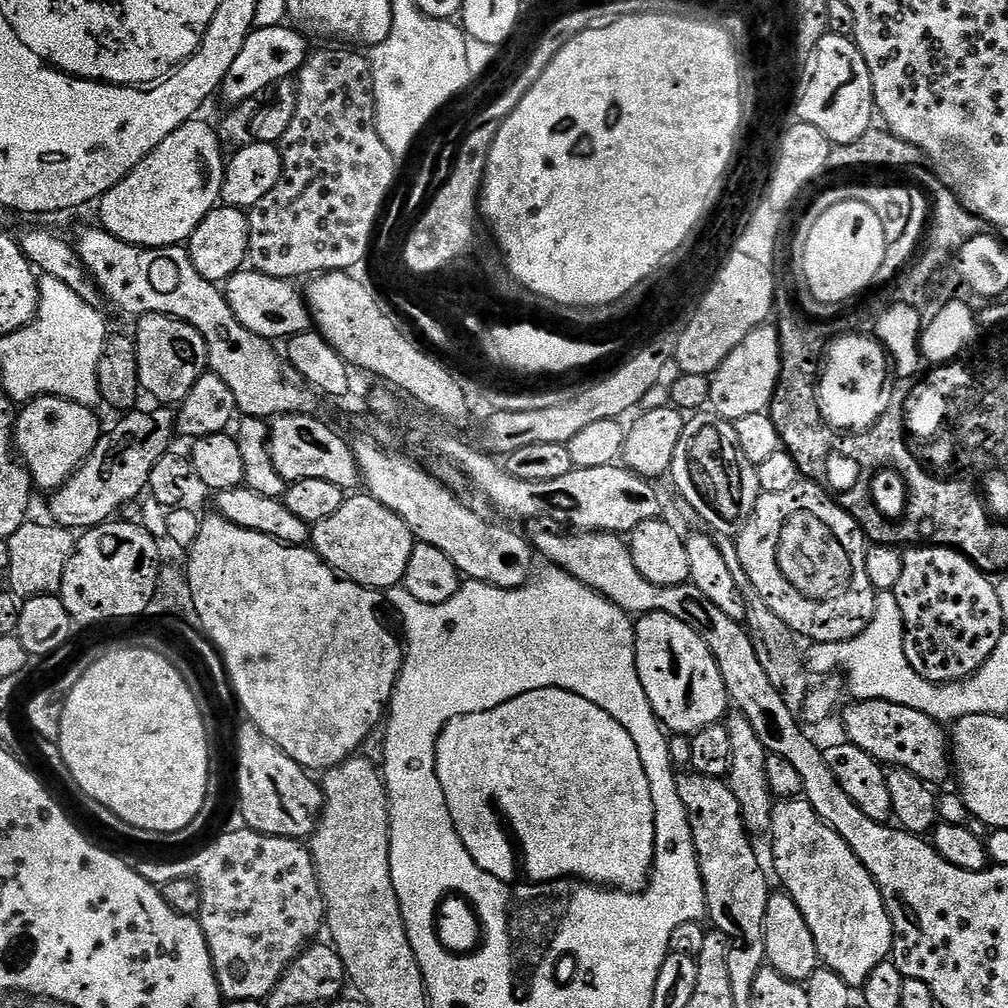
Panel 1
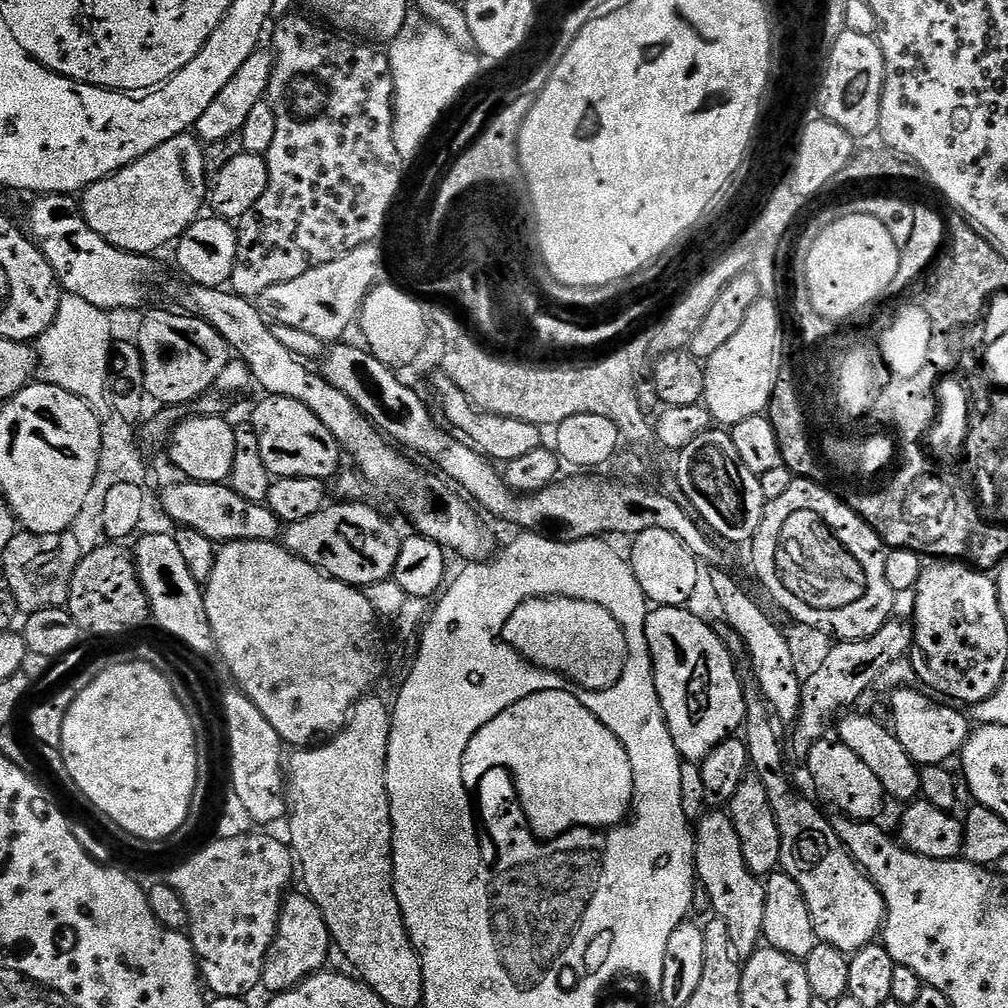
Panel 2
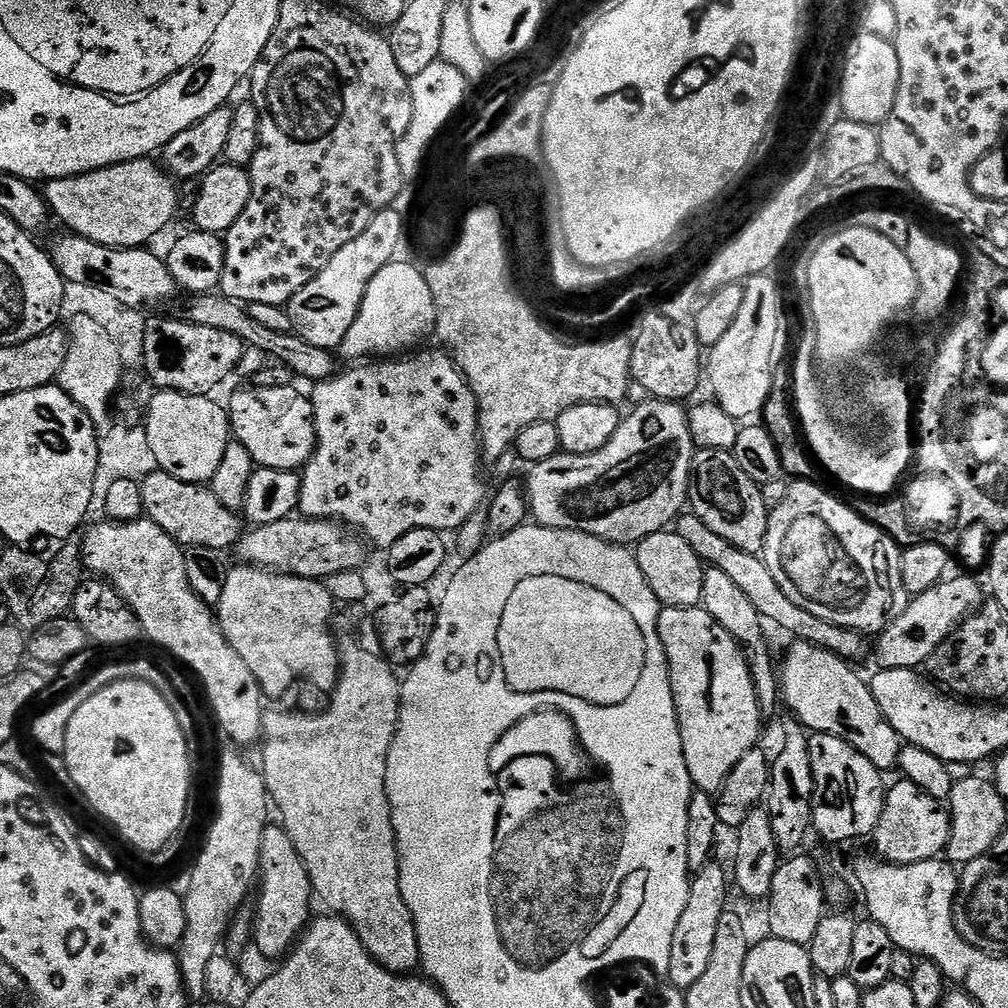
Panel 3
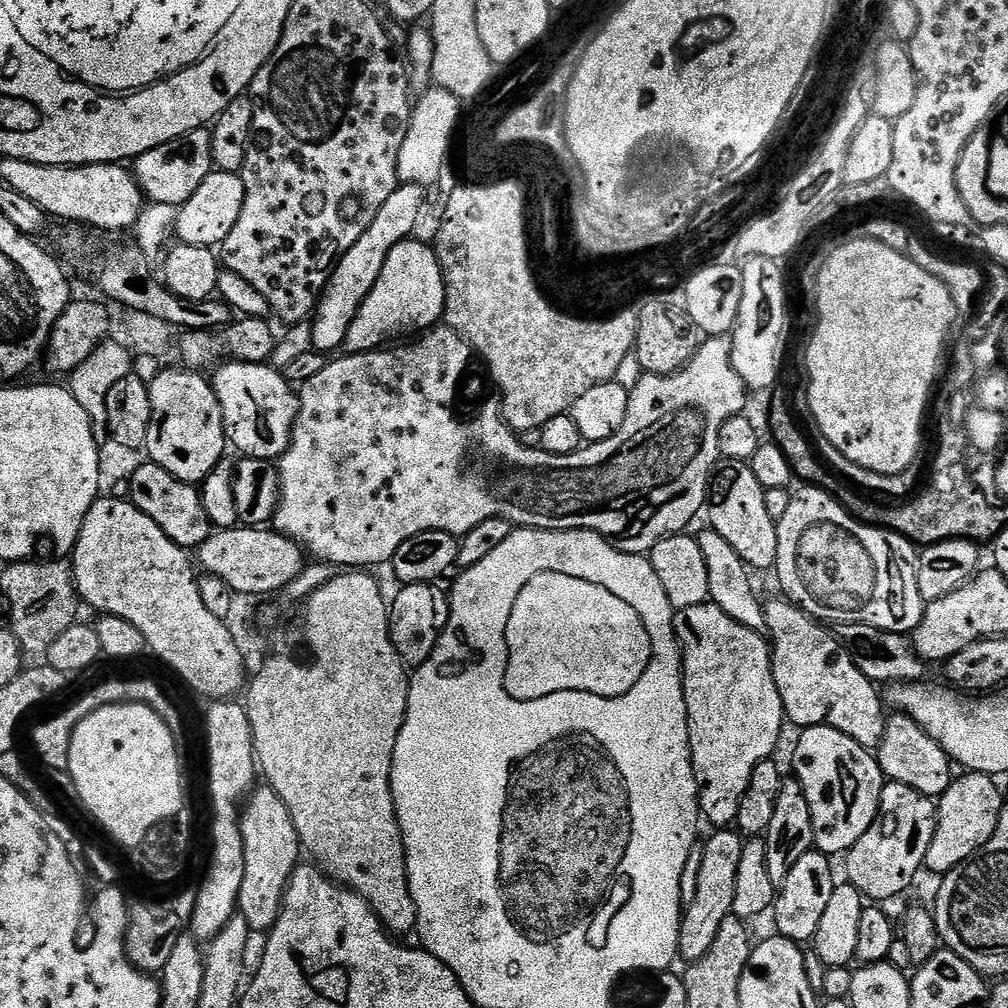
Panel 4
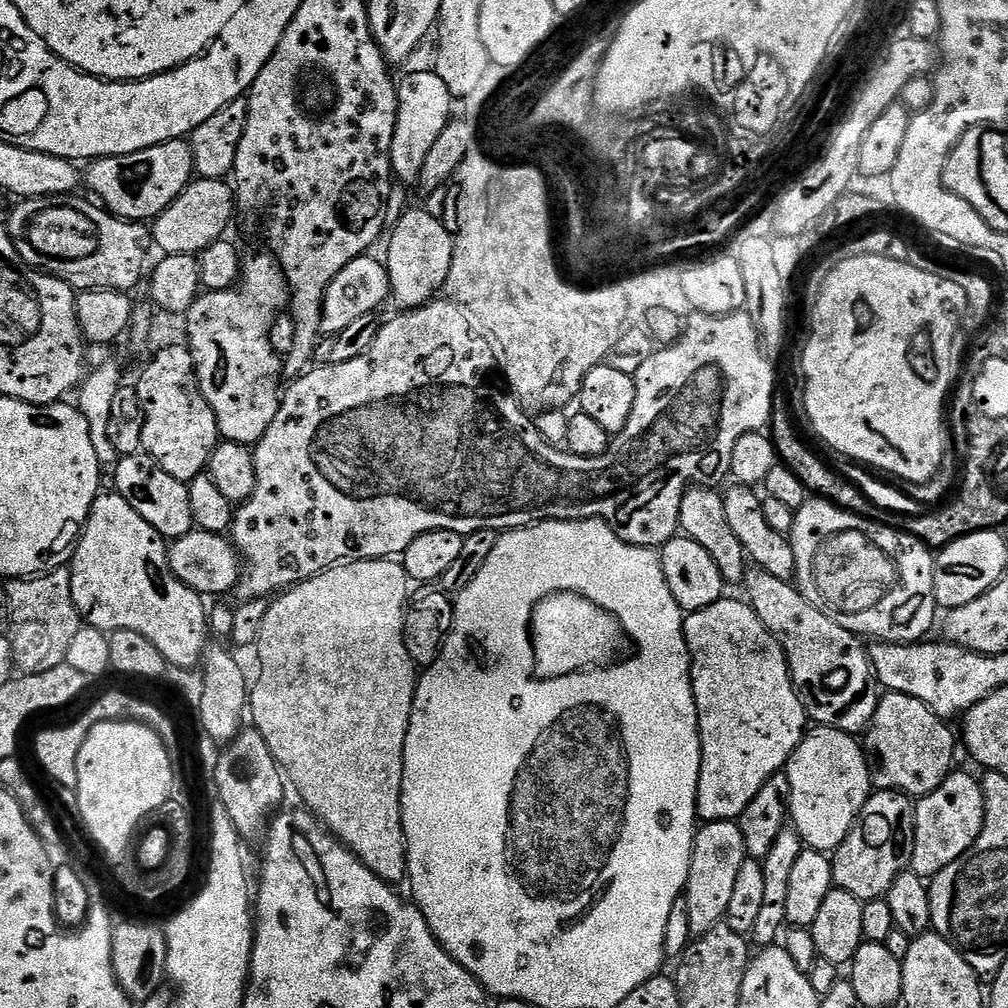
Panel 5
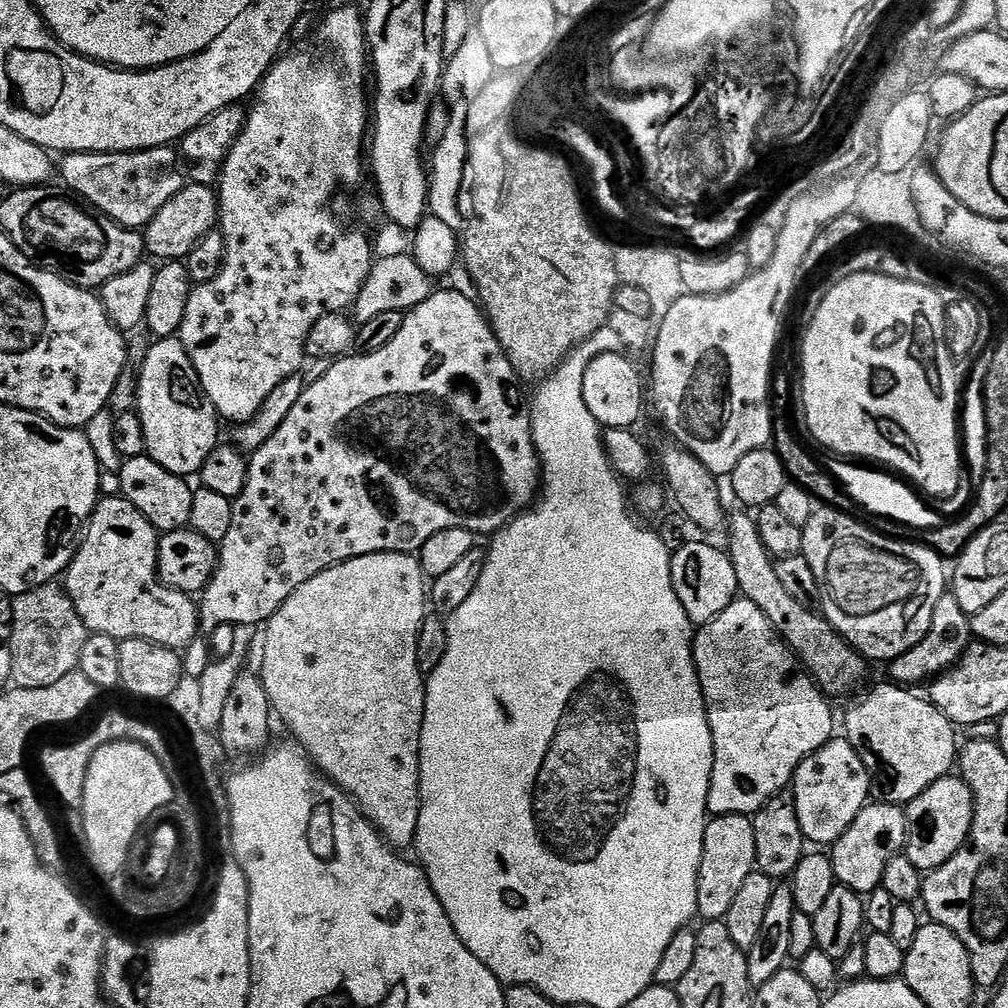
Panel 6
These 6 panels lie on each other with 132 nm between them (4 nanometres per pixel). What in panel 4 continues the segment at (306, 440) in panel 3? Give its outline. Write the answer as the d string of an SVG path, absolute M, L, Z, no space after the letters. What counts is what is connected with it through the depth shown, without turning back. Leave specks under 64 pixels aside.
M232 360L221 363L214 375L216 377L211 377L210 383L222 406L227 443L231 447L233 444L241 457L279 461L290 446L292 427L296 421L298 396L293 385L267 363L244 364L240 360Z

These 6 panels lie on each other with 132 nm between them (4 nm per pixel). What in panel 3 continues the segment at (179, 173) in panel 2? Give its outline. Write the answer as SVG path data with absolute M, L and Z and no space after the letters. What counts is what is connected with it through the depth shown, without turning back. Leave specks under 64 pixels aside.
M155 159L131 160L99 168L81 176L49 180L43 185L44 200L51 215L65 224L69 233L85 236L107 248L139 248L147 245L176 216L177 181Z

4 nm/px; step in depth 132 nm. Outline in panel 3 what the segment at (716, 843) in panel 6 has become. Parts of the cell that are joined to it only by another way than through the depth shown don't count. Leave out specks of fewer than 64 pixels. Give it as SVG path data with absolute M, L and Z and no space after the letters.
M709 862L700 872L691 877L688 886L688 897L686 898L686 910L682 910L682 918L674 926L670 934L672 940L668 944L667 983L671 987L686 990L702 978L706 971L710 958L714 951L714 937L718 927L718 918L729 907L728 888L730 892L730 876L720 864Z

